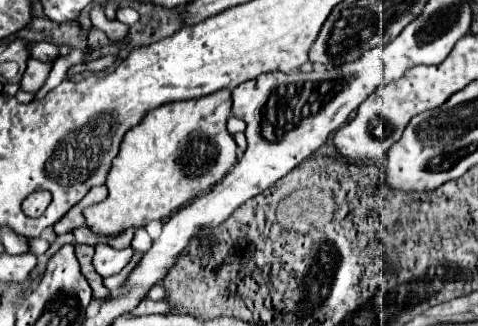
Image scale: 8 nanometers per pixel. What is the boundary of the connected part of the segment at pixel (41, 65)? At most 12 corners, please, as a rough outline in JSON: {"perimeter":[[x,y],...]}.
{"perimeter":[[29,59],[21,91],[37,93],[53,61]]}

